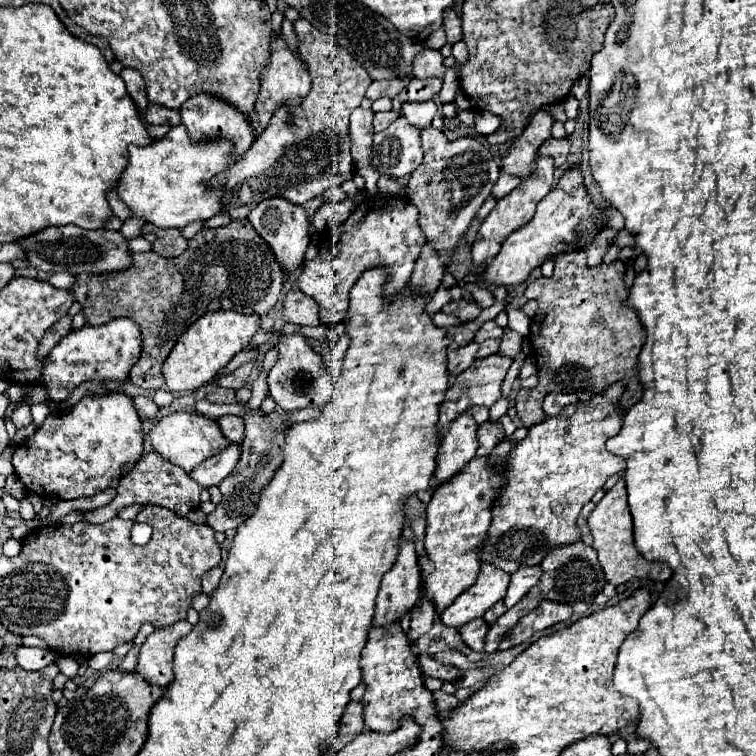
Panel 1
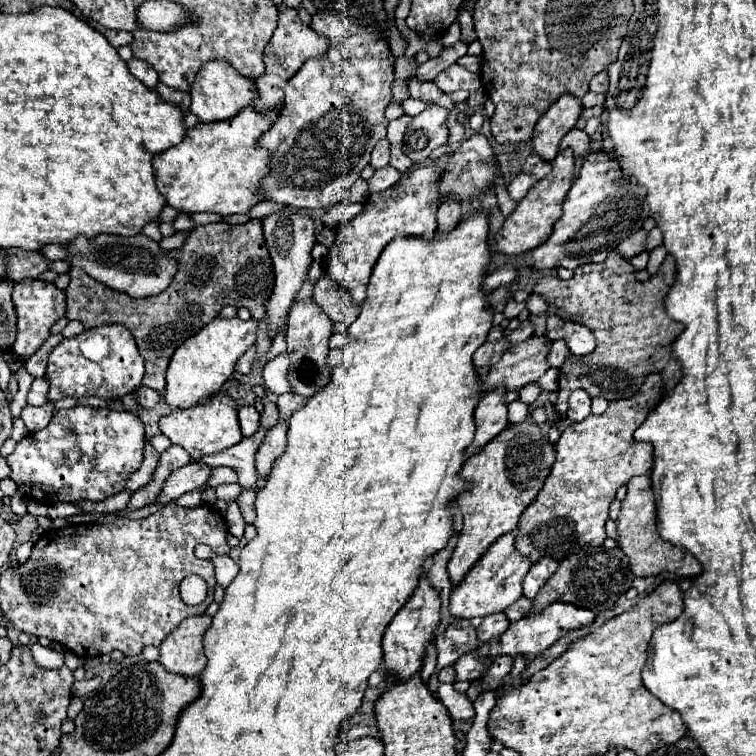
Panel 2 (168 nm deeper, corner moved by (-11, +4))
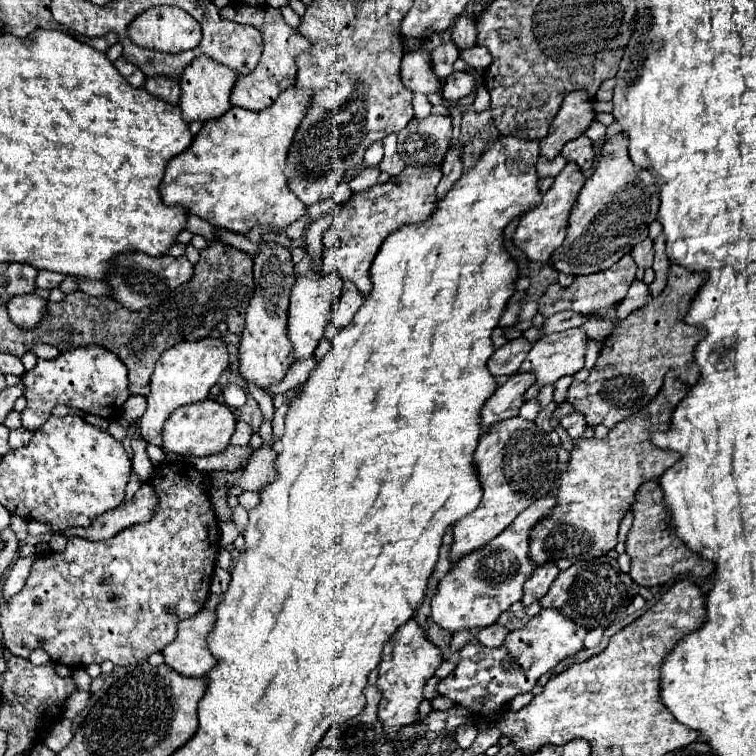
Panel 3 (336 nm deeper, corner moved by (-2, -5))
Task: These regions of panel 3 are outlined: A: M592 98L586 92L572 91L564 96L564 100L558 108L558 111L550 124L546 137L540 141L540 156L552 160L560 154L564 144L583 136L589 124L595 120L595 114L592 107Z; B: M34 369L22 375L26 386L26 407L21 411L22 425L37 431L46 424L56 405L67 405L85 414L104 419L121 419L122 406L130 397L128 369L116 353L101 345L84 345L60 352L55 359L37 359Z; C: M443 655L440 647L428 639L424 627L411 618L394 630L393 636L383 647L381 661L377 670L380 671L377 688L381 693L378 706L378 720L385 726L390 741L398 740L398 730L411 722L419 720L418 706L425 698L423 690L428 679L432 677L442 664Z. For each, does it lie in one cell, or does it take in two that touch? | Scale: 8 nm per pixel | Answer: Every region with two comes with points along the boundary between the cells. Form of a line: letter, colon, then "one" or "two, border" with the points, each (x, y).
A: one
B: one
C: one

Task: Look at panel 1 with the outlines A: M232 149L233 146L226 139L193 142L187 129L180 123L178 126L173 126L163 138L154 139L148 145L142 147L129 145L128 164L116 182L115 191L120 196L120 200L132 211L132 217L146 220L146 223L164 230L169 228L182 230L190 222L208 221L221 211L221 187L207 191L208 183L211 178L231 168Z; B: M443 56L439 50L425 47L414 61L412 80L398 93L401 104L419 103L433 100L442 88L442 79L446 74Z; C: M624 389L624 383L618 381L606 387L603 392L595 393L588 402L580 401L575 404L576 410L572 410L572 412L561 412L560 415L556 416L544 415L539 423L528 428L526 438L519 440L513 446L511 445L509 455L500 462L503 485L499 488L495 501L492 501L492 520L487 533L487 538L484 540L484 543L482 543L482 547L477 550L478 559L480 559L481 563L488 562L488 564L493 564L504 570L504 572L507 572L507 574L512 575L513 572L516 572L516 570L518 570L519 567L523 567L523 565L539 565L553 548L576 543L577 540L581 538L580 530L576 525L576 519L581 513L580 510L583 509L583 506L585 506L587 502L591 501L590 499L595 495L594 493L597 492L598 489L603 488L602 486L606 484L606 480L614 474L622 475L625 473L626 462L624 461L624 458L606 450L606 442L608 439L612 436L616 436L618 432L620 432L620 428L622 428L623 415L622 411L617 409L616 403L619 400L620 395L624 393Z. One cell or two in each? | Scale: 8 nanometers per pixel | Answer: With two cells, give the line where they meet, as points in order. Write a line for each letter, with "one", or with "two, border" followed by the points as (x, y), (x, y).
A: one
B: two, border (414, 77), (439, 77), (441, 79)
C: one

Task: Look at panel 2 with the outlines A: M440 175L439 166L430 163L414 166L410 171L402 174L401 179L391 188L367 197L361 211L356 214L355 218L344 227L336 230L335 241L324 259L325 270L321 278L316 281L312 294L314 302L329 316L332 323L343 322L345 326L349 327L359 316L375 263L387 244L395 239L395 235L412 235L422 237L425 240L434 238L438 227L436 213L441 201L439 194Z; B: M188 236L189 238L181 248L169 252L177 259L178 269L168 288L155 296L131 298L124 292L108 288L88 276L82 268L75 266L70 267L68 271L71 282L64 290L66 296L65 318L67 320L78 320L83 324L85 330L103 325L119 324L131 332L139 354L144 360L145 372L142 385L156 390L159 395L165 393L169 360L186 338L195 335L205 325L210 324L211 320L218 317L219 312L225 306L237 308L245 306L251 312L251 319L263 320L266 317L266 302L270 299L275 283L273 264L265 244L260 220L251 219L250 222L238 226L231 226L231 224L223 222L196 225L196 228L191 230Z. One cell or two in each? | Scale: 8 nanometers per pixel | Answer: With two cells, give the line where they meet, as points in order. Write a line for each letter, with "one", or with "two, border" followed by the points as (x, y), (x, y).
A: two, border (325, 269), (326, 273), (336, 282), (340, 283), (360, 305)
B: one

